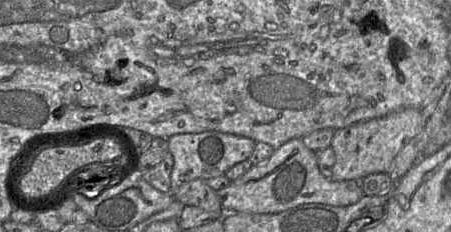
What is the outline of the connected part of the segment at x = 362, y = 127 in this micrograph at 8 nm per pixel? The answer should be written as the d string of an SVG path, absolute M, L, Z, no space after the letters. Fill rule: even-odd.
M406 108L335 130L330 145L335 154L335 163L328 178L333 181L360 181L368 175L387 173L397 154L420 132L421 121L421 110Z

